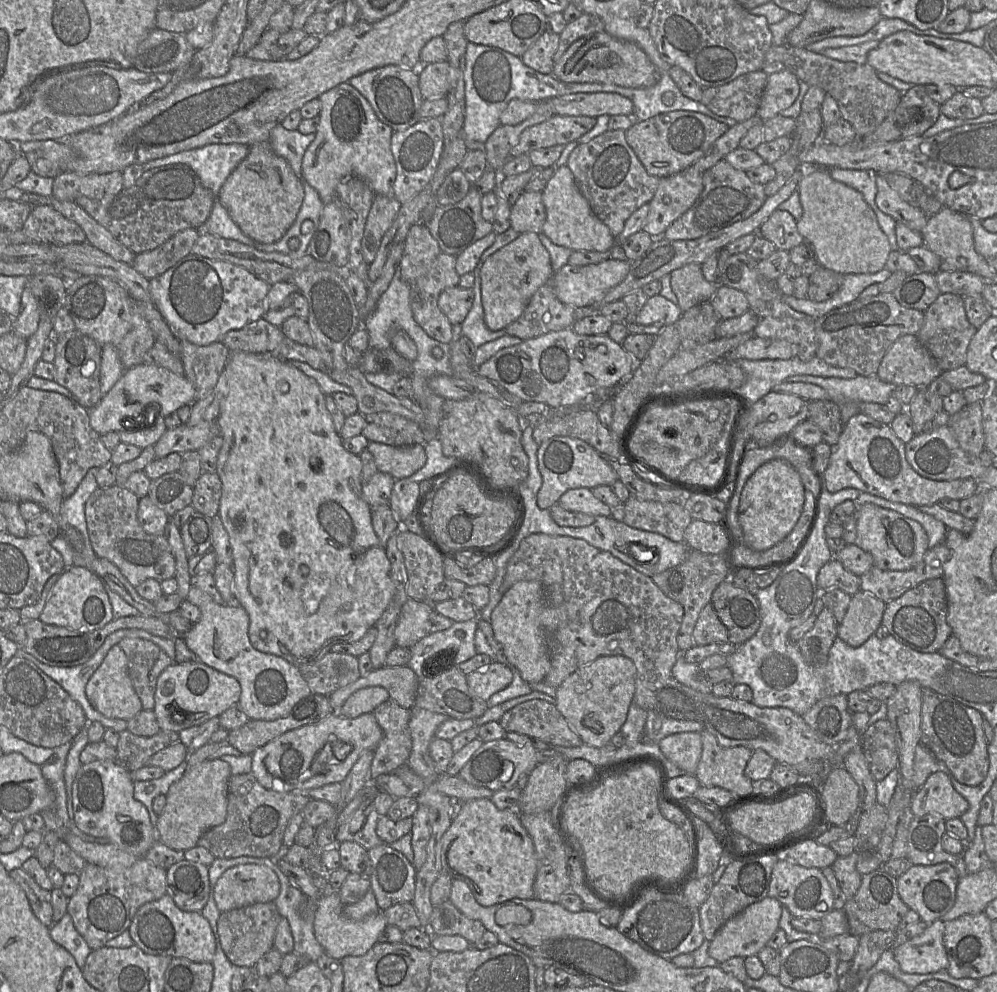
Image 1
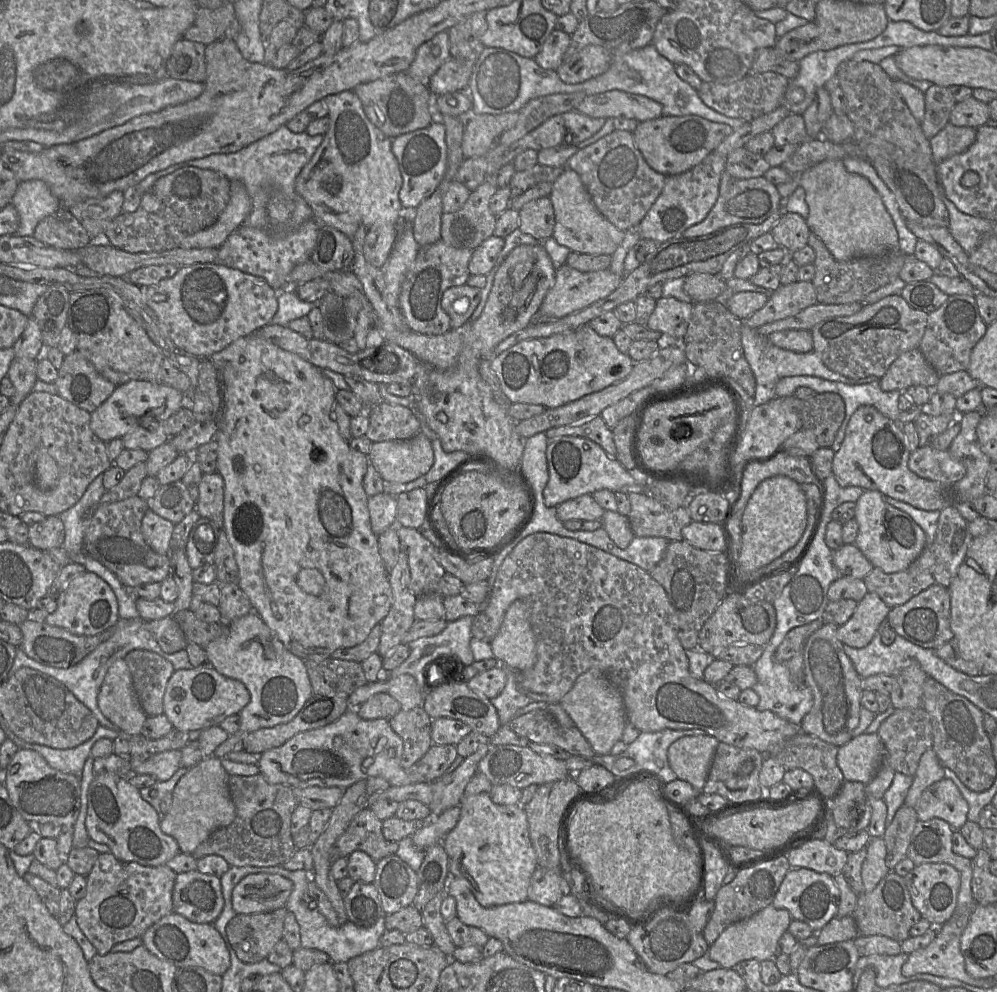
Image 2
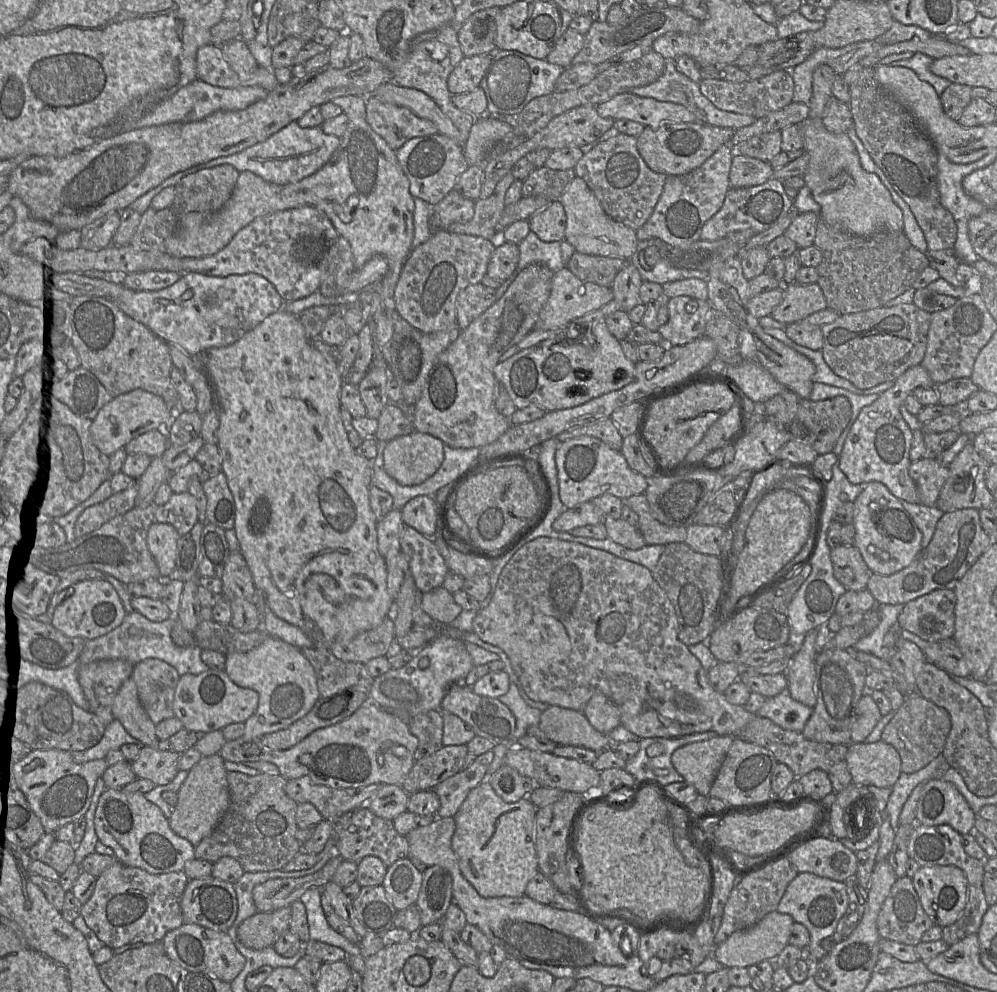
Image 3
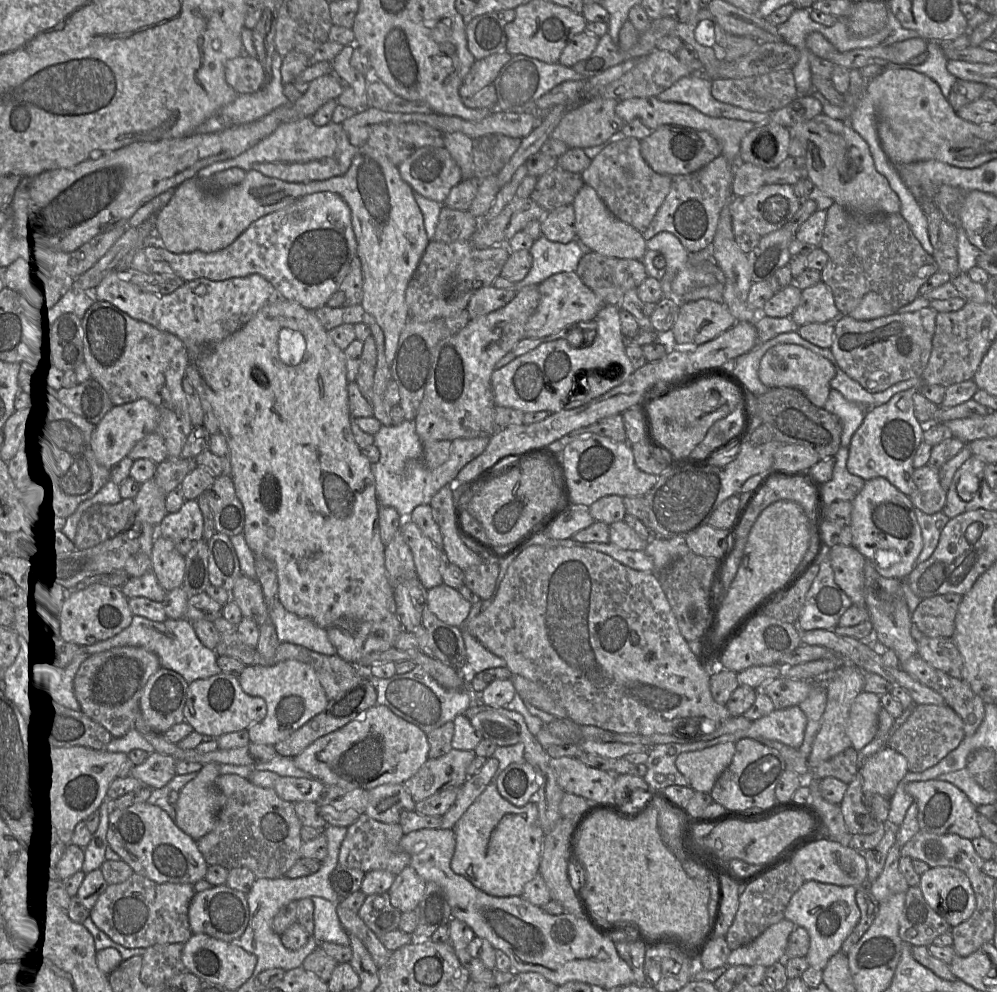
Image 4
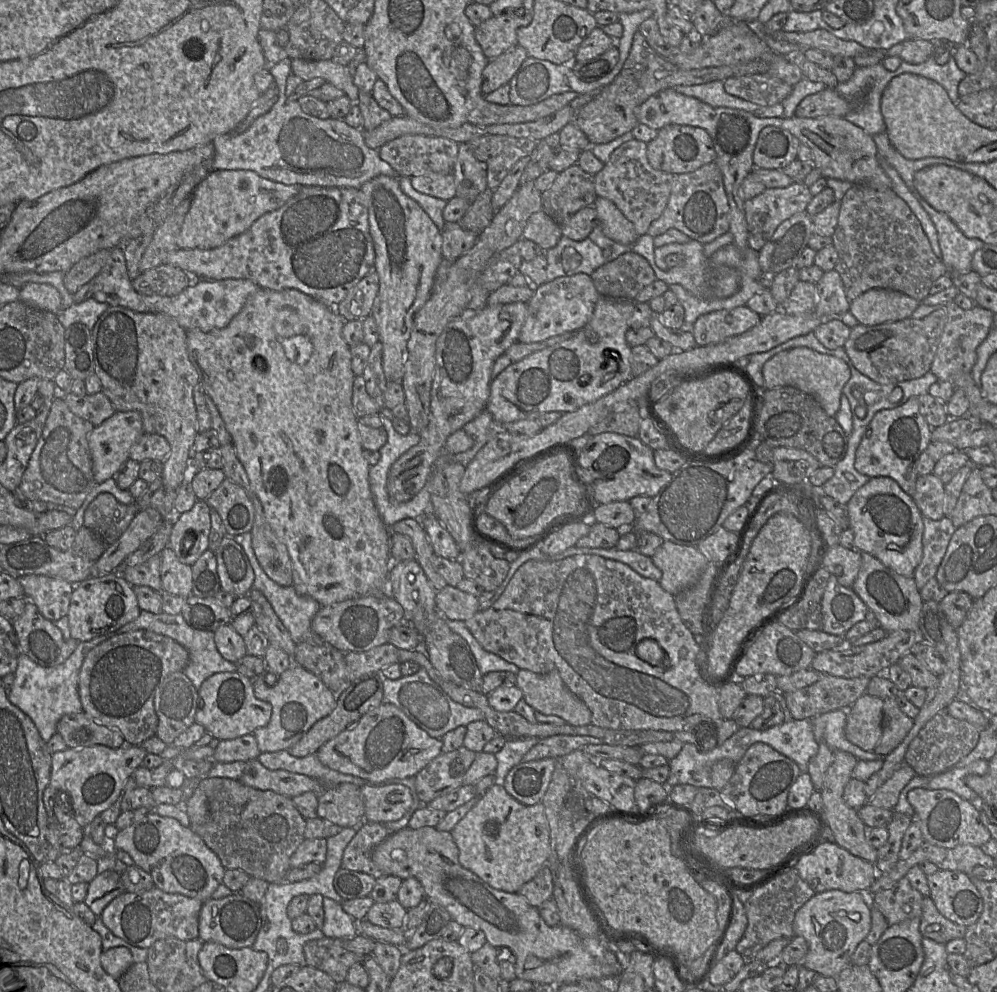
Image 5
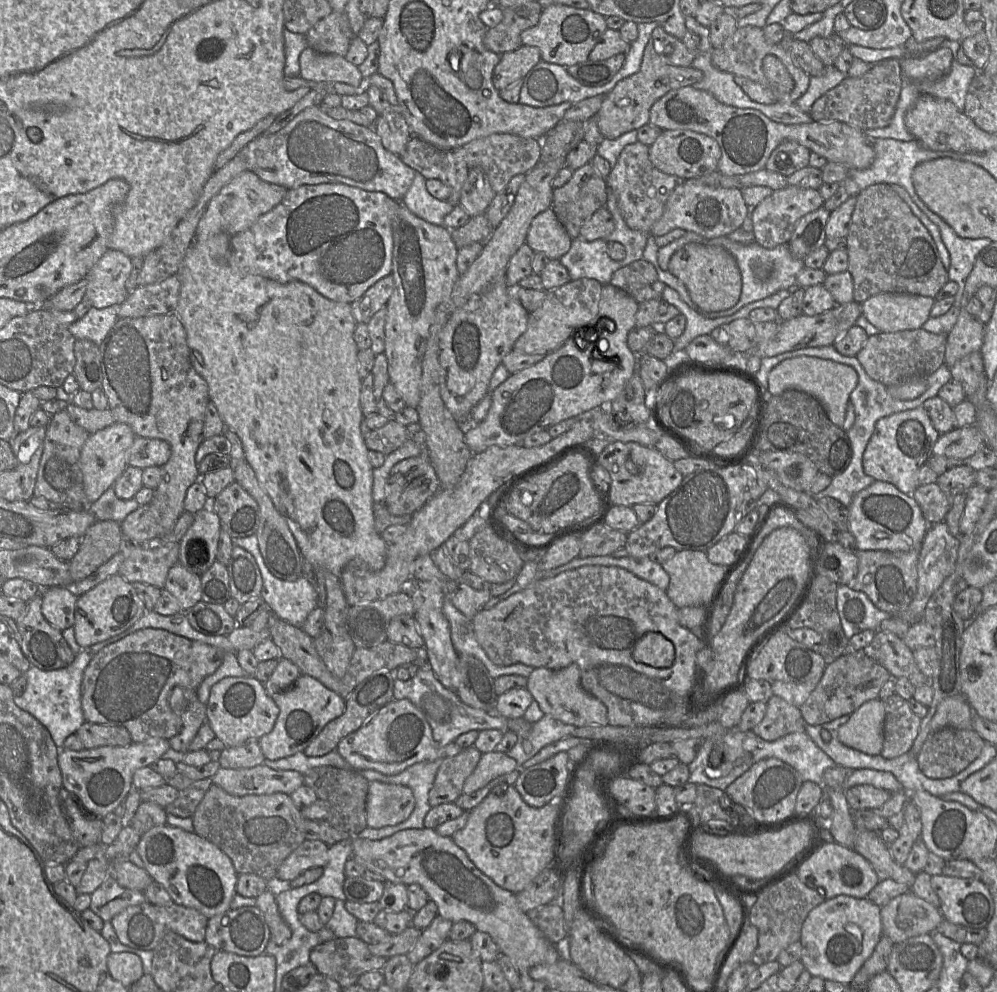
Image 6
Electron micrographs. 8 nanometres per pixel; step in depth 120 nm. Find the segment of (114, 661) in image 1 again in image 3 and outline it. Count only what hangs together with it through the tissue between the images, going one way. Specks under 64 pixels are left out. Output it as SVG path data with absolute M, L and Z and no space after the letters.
M132 677L125 680L117 692L112 704L112 714L141 744L156 747L159 741L155 732L156 724L142 707Z

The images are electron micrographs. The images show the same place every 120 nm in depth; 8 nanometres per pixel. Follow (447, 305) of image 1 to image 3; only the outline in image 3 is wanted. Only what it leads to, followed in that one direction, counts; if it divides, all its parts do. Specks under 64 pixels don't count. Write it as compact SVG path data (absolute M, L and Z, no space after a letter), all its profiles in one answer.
M517 267L516 272L502 283L498 291L481 283L463 289L456 300L456 326L464 330L478 316L484 313L506 292L519 272Z

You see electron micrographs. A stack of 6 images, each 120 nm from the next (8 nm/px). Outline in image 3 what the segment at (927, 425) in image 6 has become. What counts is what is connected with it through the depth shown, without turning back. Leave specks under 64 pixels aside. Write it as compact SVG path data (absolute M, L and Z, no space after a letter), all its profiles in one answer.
M922 365L912 366L894 381L892 387L879 394L876 401L861 409L837 460L839 468L852 484L878 481L898 499L919 504L916 484L909 475L913 431L903 419L900 406L915 388L935 386Z

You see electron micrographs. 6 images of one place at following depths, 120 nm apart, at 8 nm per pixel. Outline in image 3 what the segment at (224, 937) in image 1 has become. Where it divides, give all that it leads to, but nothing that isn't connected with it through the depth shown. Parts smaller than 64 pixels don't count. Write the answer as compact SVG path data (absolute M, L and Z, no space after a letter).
M291 907L261 913L245 919L237 928L237 939L247 948L262 950L273 946L279 936L289 929Z

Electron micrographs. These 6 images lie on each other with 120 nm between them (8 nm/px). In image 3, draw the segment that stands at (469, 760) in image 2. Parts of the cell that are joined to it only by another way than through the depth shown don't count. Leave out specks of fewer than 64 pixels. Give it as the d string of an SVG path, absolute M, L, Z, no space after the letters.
M493 749L477 756L471 766L436 785L434 791L439 797L438 818L454 817L468 793L481 784L494 758Z

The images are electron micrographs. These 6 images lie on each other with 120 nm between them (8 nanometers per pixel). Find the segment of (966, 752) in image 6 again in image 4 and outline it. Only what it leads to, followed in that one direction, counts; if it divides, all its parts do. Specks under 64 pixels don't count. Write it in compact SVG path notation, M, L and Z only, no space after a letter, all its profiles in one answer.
M918 704L905 709L904 713L895 719L895 729L888 737L887 745L906 757L909 771L922 772L956 749L965 737L963 720L953 709L947 705Z

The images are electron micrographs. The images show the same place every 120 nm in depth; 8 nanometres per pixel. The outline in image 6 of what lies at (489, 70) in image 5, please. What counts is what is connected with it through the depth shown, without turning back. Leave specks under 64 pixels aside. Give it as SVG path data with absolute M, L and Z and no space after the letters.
M521 45L514 51L504 53L492 74L494 87L501 91L522 79L537 63L541 53L537 47Z

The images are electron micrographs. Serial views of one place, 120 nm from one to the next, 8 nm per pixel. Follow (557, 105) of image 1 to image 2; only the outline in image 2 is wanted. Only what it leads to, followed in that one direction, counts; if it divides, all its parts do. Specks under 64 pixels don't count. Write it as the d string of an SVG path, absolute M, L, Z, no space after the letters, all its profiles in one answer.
M611 90L587 95L576 111L593 118L630 118L638 122L662 116L662 105L646 96Z

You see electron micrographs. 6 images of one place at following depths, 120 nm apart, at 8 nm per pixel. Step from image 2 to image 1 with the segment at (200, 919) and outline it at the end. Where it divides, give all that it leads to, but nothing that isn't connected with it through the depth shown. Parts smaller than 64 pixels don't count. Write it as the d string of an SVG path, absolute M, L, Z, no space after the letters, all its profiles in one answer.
M183 859L167 870L167 893L186 912L201 912L211 897L208 866Z

